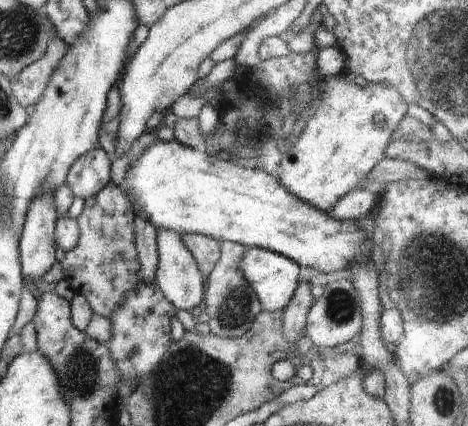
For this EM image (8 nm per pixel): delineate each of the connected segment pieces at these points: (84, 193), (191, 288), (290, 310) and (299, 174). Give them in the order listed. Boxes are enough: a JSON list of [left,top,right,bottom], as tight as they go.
[[65,146,112,200],[154,228,206,310],[282,281,315,342],[276,73,409,213]]

